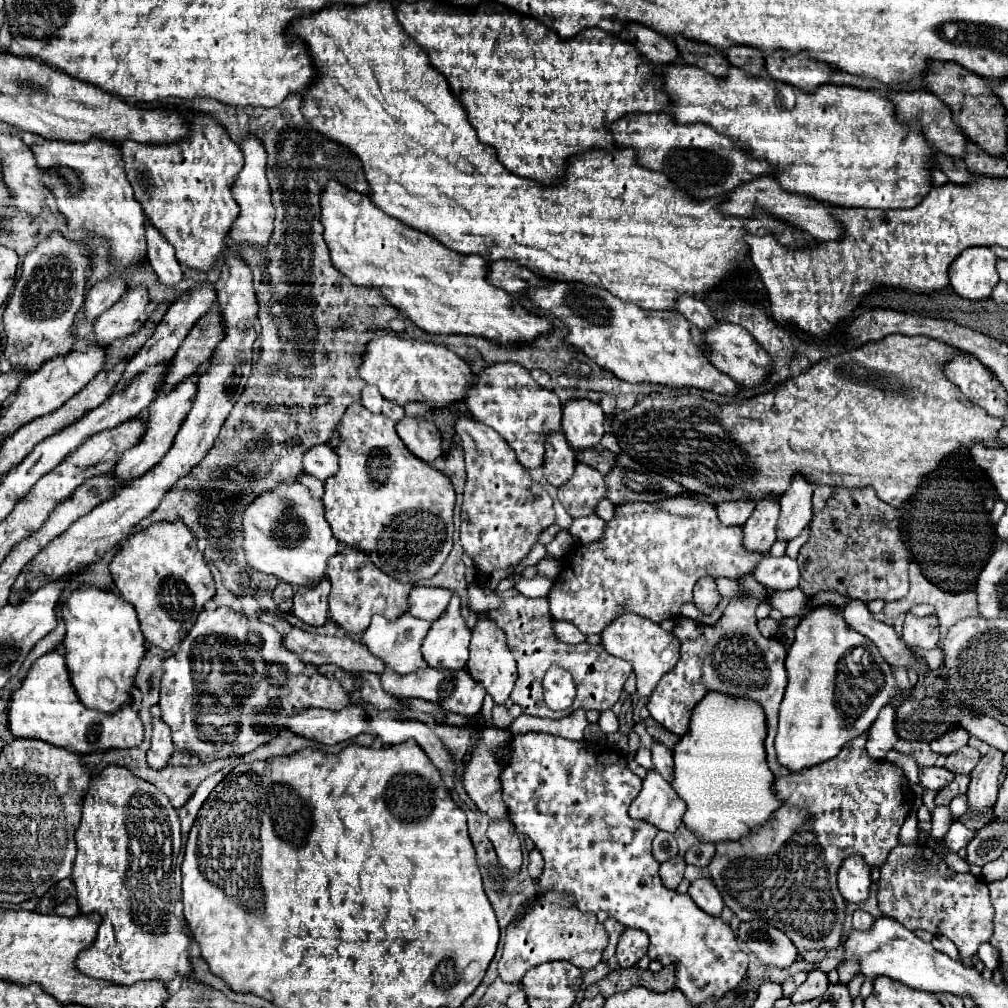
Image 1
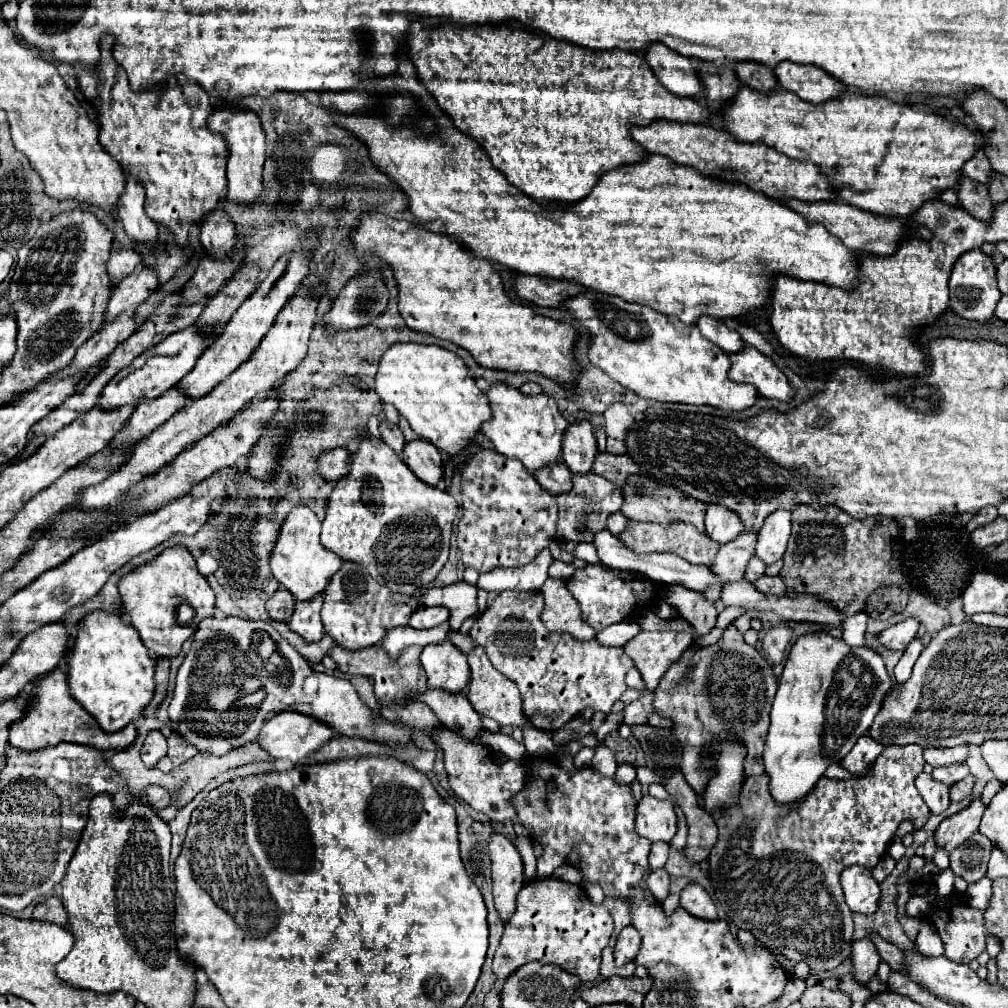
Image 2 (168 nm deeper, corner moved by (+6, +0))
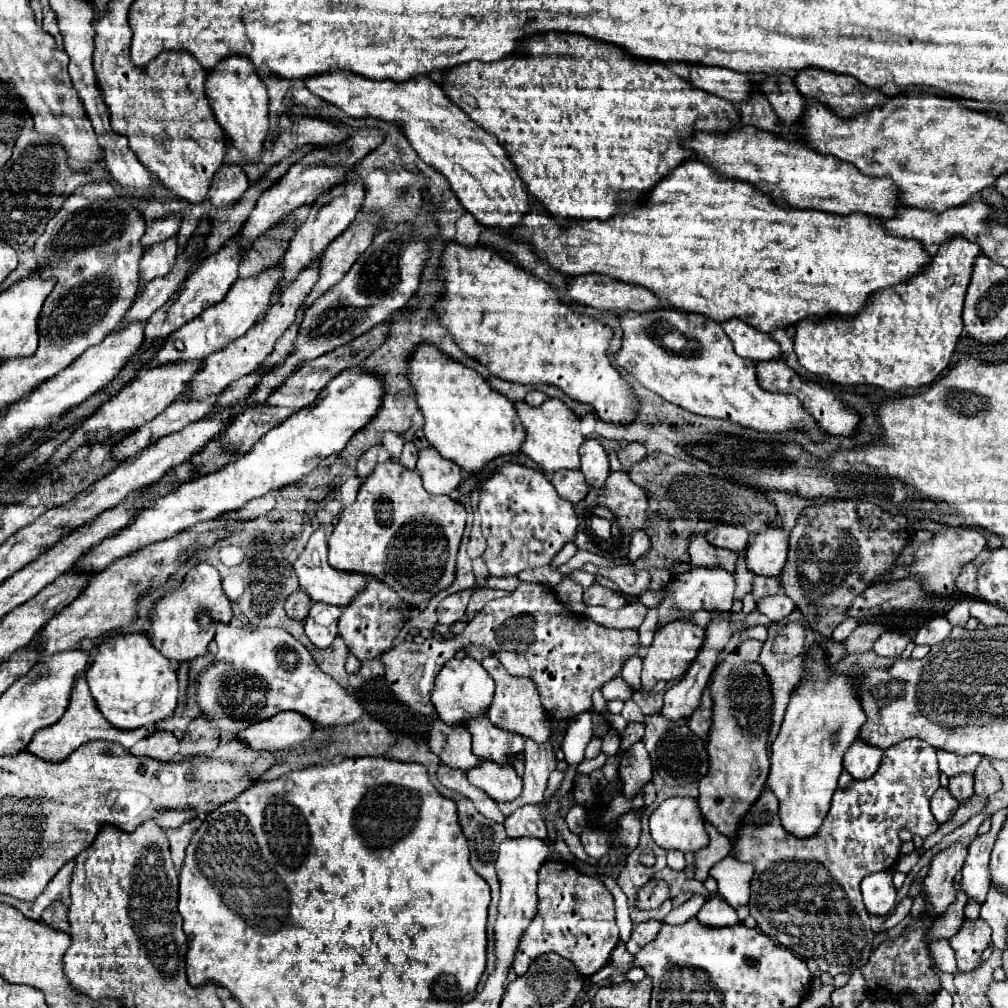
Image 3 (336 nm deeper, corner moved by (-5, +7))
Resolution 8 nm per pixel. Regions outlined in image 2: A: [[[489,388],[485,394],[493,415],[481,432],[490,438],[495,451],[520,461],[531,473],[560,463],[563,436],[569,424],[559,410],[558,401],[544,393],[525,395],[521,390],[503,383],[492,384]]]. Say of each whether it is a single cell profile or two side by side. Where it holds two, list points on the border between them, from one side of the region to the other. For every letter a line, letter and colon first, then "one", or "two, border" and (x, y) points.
A: one

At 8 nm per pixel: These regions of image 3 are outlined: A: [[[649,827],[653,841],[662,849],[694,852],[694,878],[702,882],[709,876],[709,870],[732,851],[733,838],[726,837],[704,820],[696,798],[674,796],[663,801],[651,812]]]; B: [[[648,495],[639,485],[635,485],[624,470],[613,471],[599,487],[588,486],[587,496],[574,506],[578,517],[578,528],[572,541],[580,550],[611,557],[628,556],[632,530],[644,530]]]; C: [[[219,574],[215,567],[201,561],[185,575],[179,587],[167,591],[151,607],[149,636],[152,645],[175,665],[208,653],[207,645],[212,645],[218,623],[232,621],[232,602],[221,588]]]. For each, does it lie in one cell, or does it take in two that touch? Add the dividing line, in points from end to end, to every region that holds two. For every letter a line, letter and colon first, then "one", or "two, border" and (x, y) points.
A: two, border (704, 820), (703, 825), (707, 835), (707, 843), (693, 851)
B: one
C: one

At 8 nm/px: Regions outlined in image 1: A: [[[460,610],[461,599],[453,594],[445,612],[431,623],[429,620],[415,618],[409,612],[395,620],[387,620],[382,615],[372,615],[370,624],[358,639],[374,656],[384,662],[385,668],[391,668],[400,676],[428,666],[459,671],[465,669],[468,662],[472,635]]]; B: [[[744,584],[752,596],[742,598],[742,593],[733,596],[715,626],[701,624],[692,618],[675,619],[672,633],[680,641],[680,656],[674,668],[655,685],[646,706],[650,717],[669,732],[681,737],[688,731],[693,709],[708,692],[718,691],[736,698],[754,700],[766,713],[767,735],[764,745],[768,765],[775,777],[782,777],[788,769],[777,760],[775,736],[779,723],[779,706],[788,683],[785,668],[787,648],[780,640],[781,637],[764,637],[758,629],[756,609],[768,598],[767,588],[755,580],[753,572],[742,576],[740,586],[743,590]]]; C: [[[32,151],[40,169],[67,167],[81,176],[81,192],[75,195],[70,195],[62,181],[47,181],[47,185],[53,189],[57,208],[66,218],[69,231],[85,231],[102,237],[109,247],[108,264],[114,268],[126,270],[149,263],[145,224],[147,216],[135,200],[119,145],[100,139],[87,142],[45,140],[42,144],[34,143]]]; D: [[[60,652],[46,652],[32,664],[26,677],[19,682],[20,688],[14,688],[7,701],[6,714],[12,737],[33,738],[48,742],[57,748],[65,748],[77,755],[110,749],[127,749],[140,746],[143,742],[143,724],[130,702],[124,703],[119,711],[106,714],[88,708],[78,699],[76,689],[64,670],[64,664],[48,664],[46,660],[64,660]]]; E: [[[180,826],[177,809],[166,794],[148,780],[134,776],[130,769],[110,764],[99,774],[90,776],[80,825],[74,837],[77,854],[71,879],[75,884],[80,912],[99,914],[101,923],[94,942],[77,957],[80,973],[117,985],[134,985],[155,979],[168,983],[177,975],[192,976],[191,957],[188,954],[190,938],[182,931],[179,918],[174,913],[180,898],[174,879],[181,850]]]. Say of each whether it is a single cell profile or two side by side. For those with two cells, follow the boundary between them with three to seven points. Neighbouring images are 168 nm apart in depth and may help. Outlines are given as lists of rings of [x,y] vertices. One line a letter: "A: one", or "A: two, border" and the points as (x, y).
A: two, border (431, 623), (420, 645), (421, 654), (428, 665)
B: one
C: one
D: one
E: one

